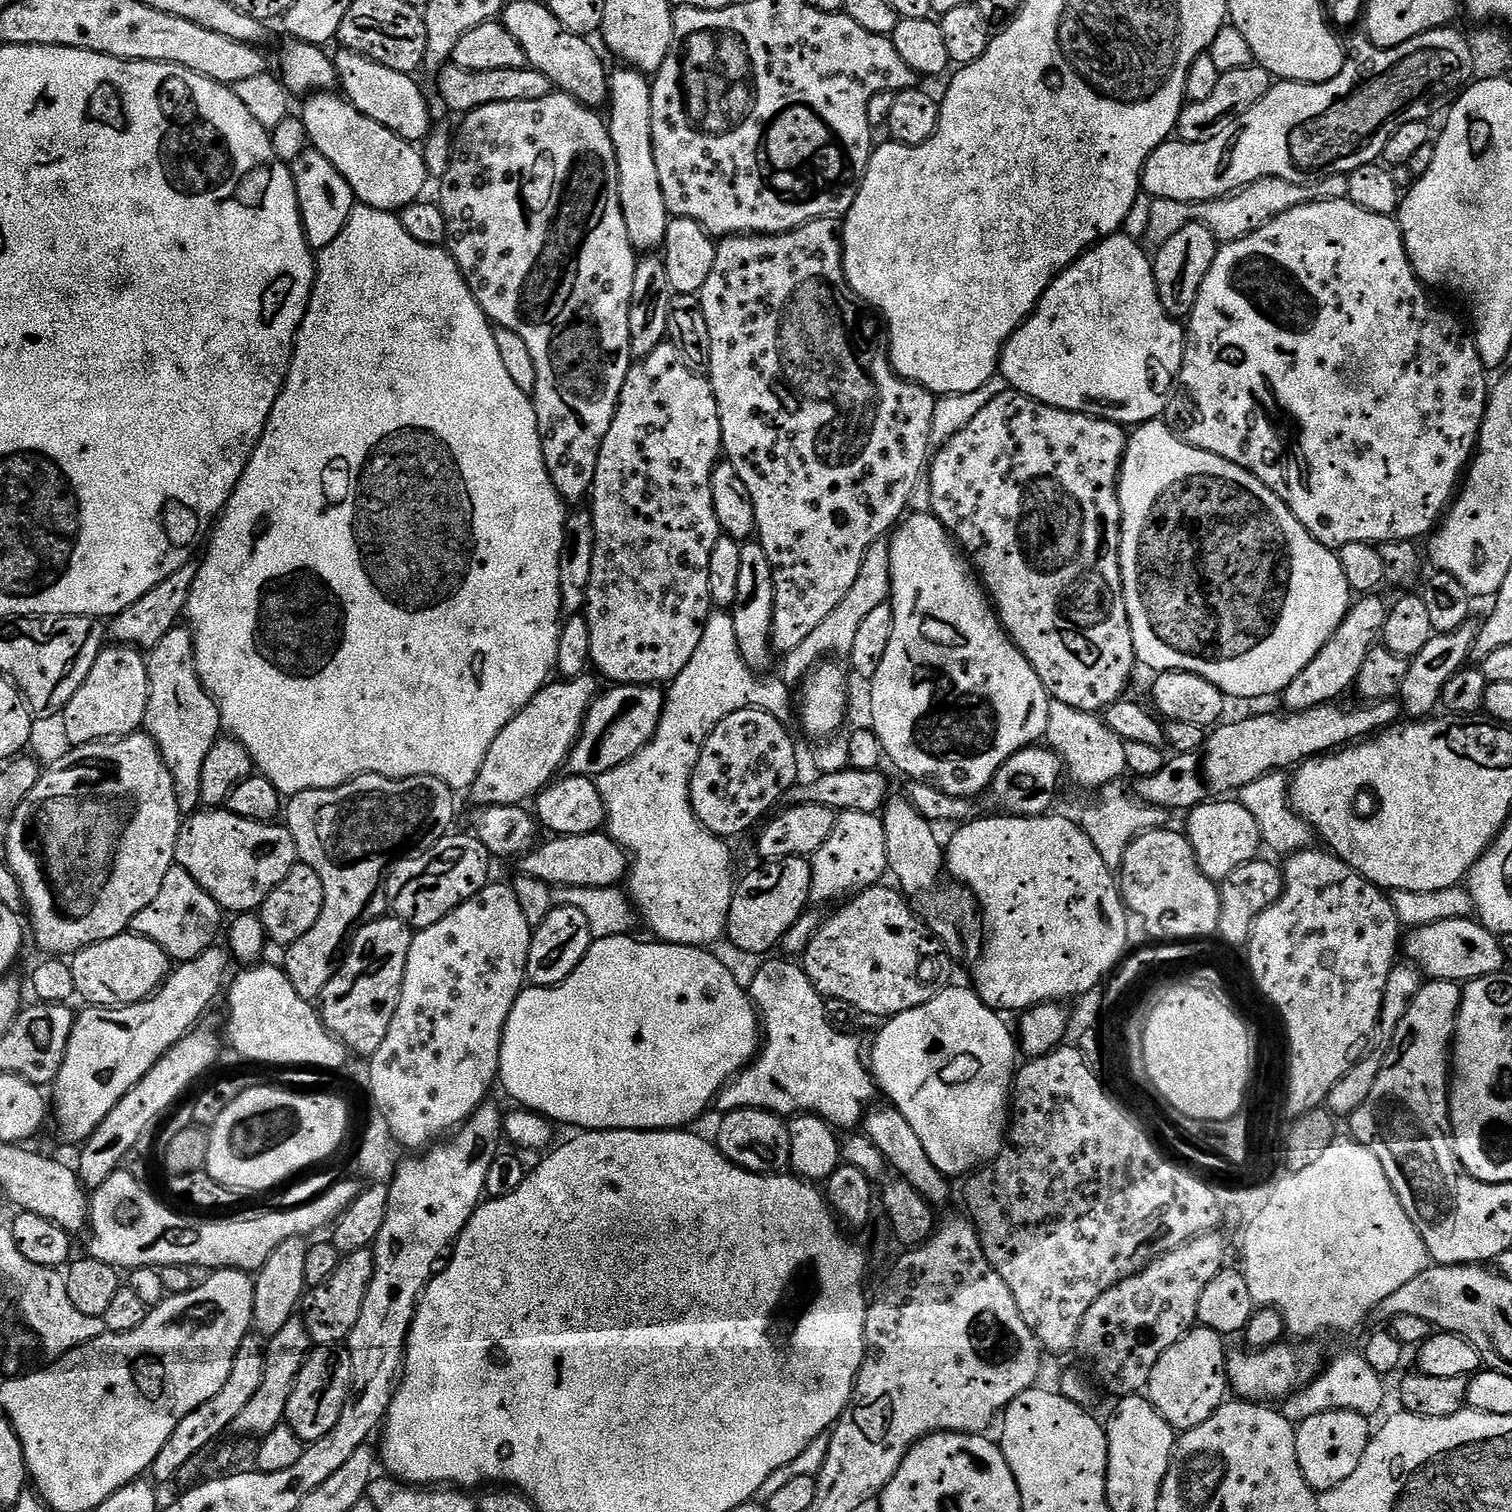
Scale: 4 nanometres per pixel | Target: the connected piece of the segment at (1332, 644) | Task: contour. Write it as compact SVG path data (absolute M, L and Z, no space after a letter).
M1364 594L1357 600L1360 601L1357 604L1355 601L1349 607L1346 618L1340 623L1338 630L1334 630L1330 639L1320 647L1314 662L1310 662L1306 670L1302 670L1298 678L1294 678L1290 686L1284 688L1282 701L1284 700L1283 707L1287 711L1305 712L1314 706L1339 701L1339 696L1347 688L1349 691L1355 685L1358 674L1366 662L1366 654L1370 654L1370 650L1377 647L1381 639L1389 610L1389 605L1384 604L1380 594Z

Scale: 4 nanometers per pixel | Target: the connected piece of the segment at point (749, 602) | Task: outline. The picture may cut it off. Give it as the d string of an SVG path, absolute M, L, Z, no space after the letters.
M758 542L741 543L742 563L738 574L738 598L732 603L730 615L734 622L734 634L738 634L738 650L752 671L767 673L772 664L772 619L774 618L774 582L770 558Z

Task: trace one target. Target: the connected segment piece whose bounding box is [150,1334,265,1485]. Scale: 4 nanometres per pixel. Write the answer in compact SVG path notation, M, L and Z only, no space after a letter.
M248 1335L234 1354L234 1362L230 1366L230 1378L226 1378L222 1390L218 1390L214 1398L202 1402L198 1410L186 1414L186 1418L182 1418L182 1422L174 1426L174 1434L166 1438L166 1446L158 1450L158 1458L152 1463L150 1476L157 1485L170 1483L191 1462L192 1456L198 1455L203 1448L210 1447L224 1431L227 1433L231 1429L238 1414L242 1414L242 1410L250 1403L250 1398L254 1398L258 1386L262 1386L264 1350L265 1345L255 1335Z

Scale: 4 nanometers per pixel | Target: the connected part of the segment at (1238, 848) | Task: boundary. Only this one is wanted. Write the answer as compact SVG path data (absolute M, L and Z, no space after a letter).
M1217 798L1187 813L1188 828L1186 835L1190 846L1194 846L1194 854L1198 858L1198 866L1206 878L1222 882L1238 866L1246 866L1246 862L1257 859L1262 852L1260 827L1254 822L1254 814L1242 806L1236 798Z

